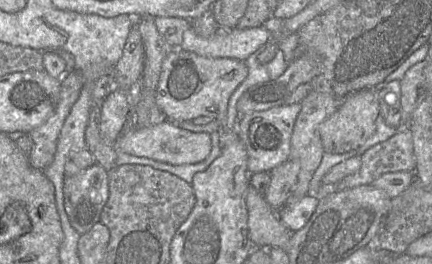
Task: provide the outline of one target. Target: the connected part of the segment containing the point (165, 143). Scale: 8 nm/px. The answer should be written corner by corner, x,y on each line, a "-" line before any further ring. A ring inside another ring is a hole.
166,120
161,124
148,127
127,127
116,143
118,150
135,156
148,157
157,161
182,165
203,161
211,152
211,135
207,132
192,132
176,123

